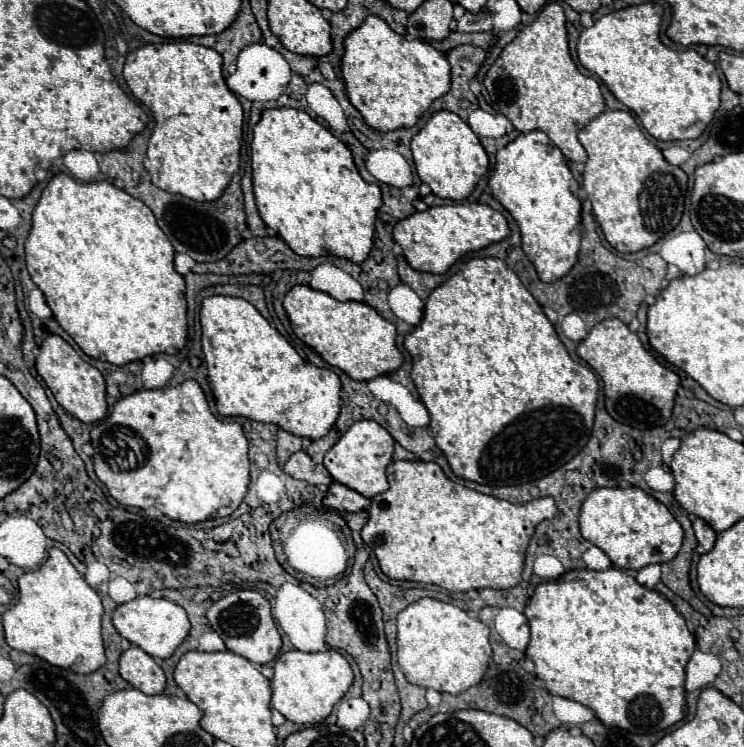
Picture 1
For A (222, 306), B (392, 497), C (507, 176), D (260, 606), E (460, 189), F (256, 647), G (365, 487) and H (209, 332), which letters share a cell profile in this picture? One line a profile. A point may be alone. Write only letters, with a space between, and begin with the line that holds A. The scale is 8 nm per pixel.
A H
B
C
D F
E
G

